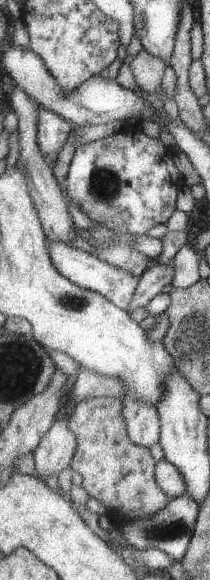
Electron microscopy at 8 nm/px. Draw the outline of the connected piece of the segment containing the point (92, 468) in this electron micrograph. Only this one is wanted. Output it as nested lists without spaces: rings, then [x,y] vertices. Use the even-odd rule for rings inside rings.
[[[99,396],[99,397],[90,397],[85,398],[82,402],[75,404],[75,409],[73,414],[70,416],[70,428],[76,433],[78,437],[78,451],[75,454],[73,465],[71,468],[73,471],[77,471],[82,476],[82,486],[87,490],[91,498],[98,499],[103,502],[103,505],[106,505],[106,508],[109,511],[109,515],[112,515],[116,518],[116,521],[120,520],[120,526],[123,525],[123,520],[132,522],[137,518],[150,518],[155,514],[158,514],[165,509],[167,505],[170,504],[172,497],[167,495],[163,488],[158,484],[156,477],[156,465],[158,461],[155,461],[155,457],[151,455],[149,448],[137,445],[134,441],[131,441],[130,434],[128,433],[127,424],[125,418],[123,417],[123,408],[124,408],[124,398],[116,398],[111,396]]]

